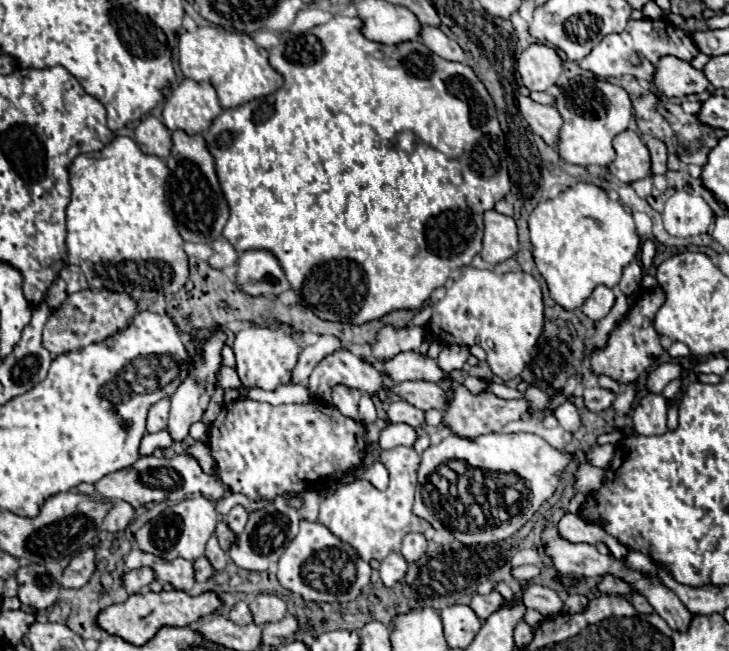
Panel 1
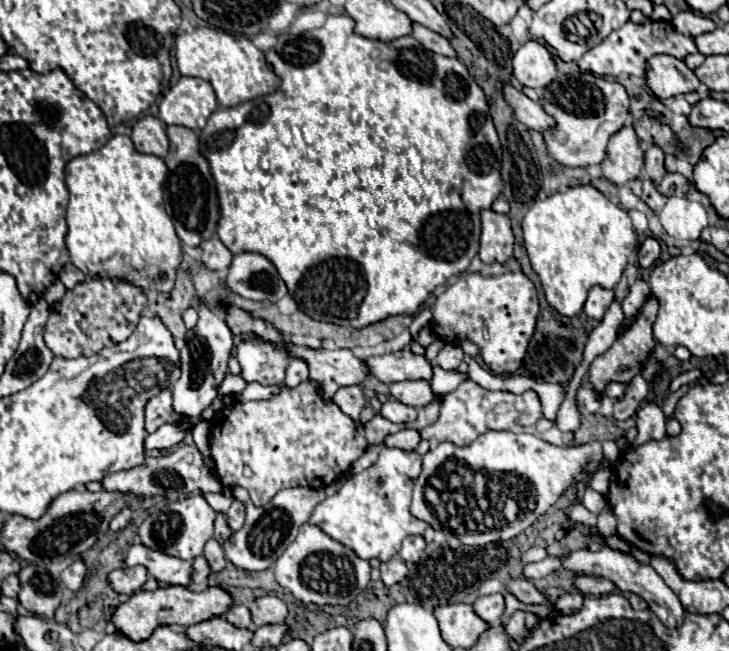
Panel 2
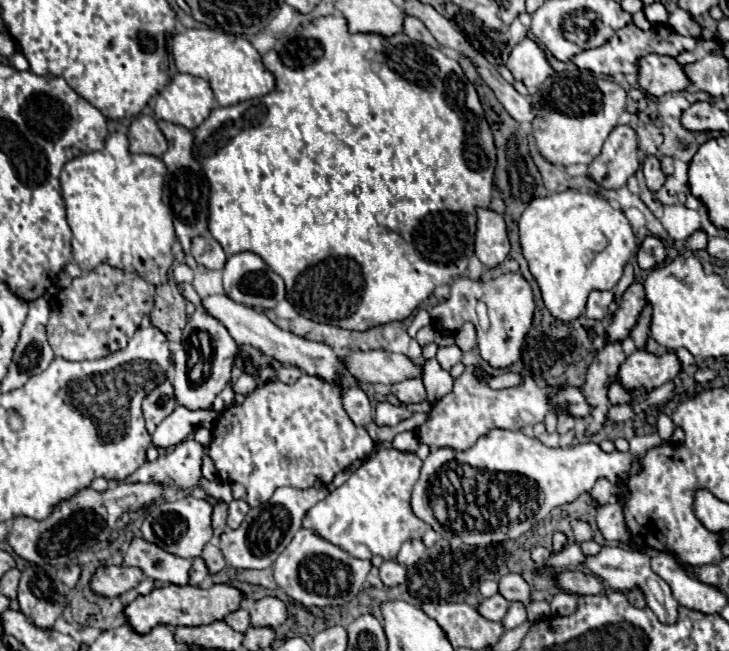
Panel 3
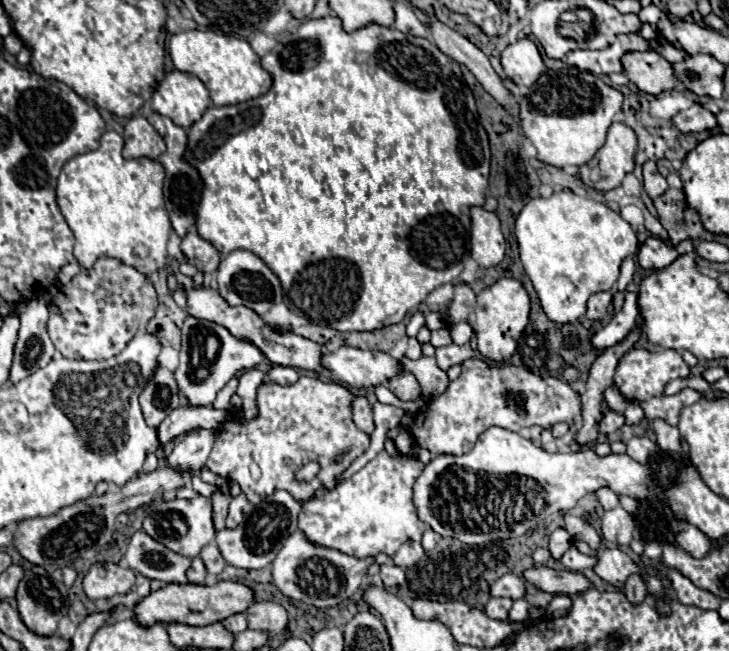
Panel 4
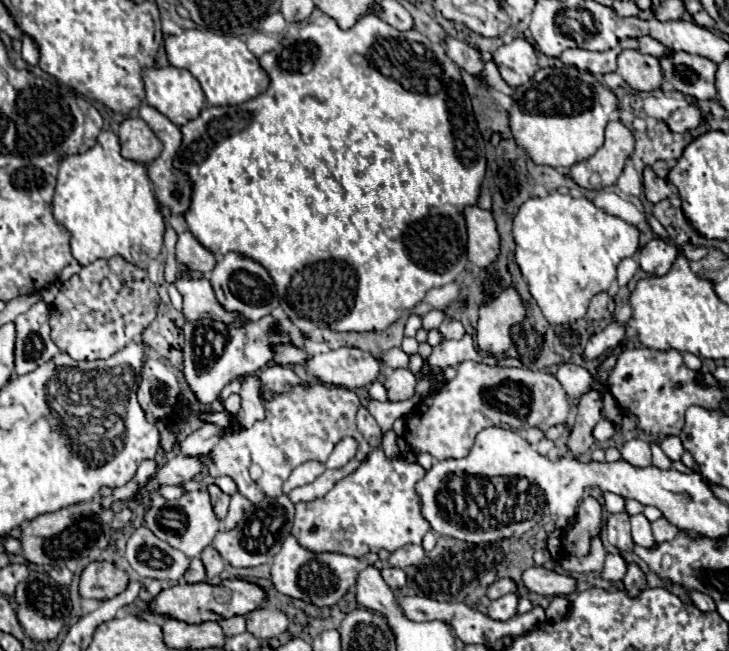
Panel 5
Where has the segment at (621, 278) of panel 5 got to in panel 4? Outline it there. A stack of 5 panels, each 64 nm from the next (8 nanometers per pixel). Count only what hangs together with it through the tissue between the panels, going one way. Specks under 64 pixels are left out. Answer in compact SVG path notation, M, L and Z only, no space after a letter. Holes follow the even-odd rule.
M626 258L622 268L620 268L620 278L618 278L618 290L620 292L624 292L626 286L632 282L632 276L634 276L634 260Z

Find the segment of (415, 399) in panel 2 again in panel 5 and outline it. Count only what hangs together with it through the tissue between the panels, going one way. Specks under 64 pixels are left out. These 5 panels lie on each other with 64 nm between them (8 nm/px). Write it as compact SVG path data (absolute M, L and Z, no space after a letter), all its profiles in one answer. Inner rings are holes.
M390 370L384 378L384 386L388 390L388 398L392 402L408 400L416 392L416 376L410 370Z

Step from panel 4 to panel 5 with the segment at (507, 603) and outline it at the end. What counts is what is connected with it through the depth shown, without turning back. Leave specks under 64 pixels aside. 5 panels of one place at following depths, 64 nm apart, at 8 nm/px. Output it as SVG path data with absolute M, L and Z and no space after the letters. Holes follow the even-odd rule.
M508 594L508 596L502 596L498 600L492 600L488 606L488 616L494 620L508 620L514 616L516 604L518 604L516 594Z

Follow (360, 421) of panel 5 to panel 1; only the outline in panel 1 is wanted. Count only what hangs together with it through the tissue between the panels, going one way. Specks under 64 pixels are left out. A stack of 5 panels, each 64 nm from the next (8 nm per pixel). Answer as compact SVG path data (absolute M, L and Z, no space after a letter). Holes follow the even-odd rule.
M336 384L336 388L332 388L334 406L348 418L358 416L358 398L360 398L360 392L356 392L354 388L348 388L344 384Z

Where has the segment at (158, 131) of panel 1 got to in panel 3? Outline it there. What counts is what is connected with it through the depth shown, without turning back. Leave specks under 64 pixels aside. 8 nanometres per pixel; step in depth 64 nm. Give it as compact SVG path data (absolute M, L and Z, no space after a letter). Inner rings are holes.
M148 114L138 116L130 124L128 140L130 140L130 152L134 154L152 154L160 158L168 150L168 142L162 130L158 128L158 122L154 120L154 116Z

